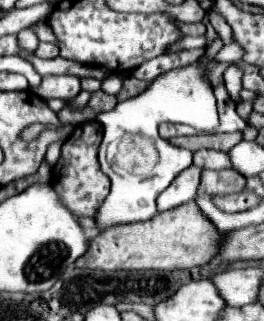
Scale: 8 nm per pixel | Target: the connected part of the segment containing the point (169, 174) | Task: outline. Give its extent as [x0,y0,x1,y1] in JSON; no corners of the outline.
[94,60,219,230]

